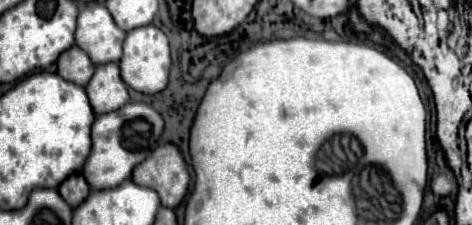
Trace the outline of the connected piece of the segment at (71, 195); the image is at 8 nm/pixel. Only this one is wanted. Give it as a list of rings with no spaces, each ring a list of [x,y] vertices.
[[[71,174],[71,176],[59,186],[59,194],[63,196],[63,200],[65,200],[71,208],[75,208],[75,206],[79,206],[79,204],[87,198],[89,186],[87,186],[87,182],[85,182],[85,178],[83,178],[81,174]]]

